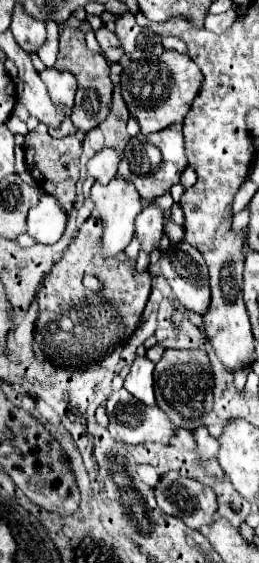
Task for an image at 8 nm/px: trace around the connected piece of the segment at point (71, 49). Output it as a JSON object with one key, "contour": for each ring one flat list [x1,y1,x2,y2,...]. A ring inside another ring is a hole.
{"contour":[[66,27,60,31,60,49,58,49,58,59,56,59,54,67,60,71,68,71,76,77,78,91,76,91,76,105,74,105,74,127,82,133,92,131,106,119,106,115,110,111,110,103,112,103,112,87,114,85,108,77,108,73,110,73,108,61,104,59,102,53,92,53,86,47,82,29]]}

